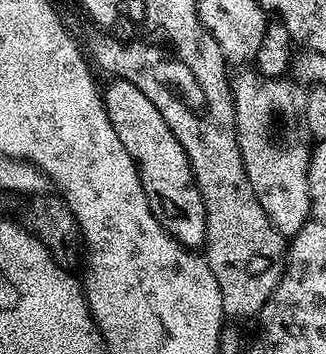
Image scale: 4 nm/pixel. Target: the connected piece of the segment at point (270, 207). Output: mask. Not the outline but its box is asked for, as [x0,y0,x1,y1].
[232,67,310,237]

